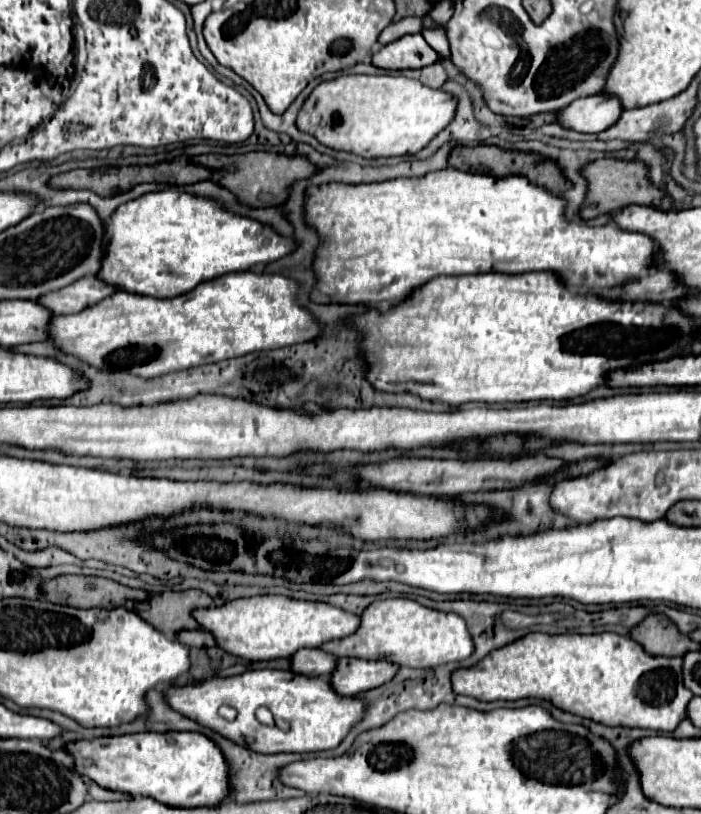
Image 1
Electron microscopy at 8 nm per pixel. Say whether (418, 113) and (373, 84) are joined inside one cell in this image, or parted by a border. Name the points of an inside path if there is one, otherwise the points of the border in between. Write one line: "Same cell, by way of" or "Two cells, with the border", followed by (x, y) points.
Same cell, by way of (394, 106)

